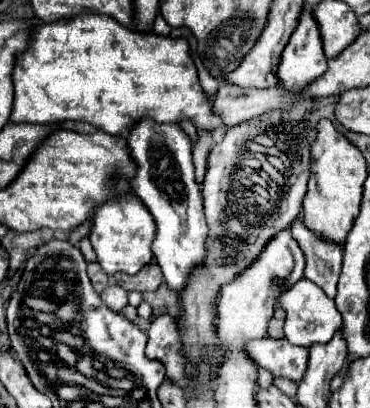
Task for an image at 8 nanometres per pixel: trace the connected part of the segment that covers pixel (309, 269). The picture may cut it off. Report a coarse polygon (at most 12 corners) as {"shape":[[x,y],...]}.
{"shape":[[301,218],[291,234],[305,254],[305,278],[335,298],[343,250],[317,238]]}

